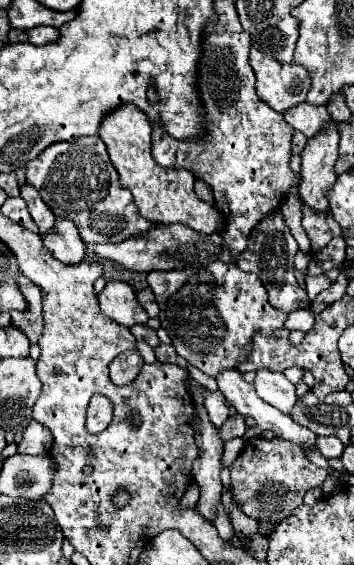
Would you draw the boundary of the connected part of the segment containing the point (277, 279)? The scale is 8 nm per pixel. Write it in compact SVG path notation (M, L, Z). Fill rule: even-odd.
M274 212L252 230L252 234L248 236L248 246L246 246L244 254L240 254L240 260L236 262L236 266L240 270L258 274L258 278L262 280L262 284L268 292L268 302L272 302L272 306L276 306L278 310L284 310L284 314L310 306L310 298L308 298L306 290L300 288L300 284L296 282L296 276L294 276L294 254L296 252L298 252L298 244L292 238L290 230L286 228L282 214Z

